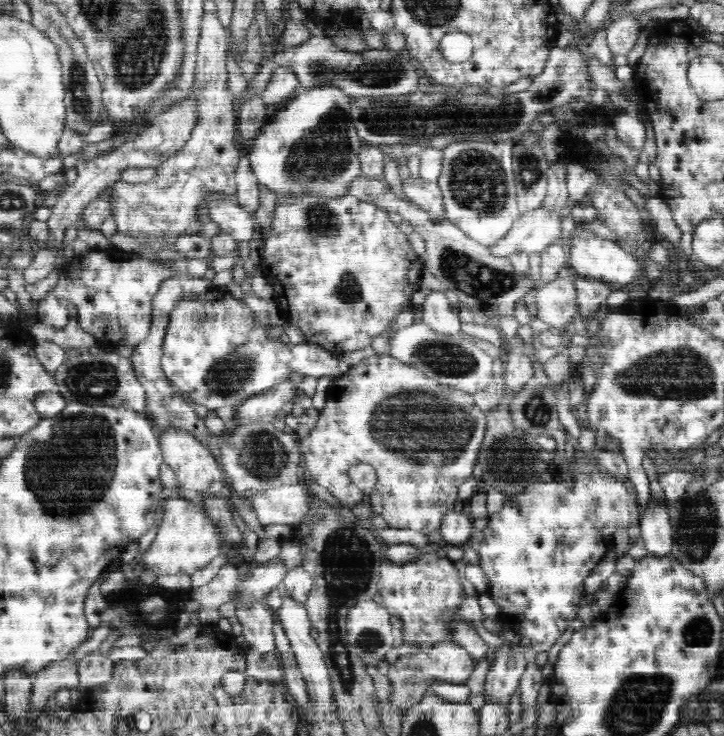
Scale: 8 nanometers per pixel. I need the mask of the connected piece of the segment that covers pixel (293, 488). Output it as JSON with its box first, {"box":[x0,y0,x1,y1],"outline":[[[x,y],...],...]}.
{"box":[251,485,314,527],"outline":[[[279,485],[256,492],[251,505],[264,527],[271,524],[295,526],[306,518],[310,497],[314,496],[305,485]]]}

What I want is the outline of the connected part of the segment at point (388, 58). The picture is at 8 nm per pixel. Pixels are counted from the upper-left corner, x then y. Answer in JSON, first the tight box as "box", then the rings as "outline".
{"box":[233,35,424,111],"outline":[[[329,35],[311,36],[306,42],[275,53],[272,60],[265,60],[258,67],[258,72],[247,82],[244,91],[233,98],[234,111],[238,102],[252,100],[254,94],[261,96],[272,73],[278,67],[288,67],[298,77],[303,90],[314,86],[333,86],[344,91],[351,98],[381,98],[382,96],[404,96],[418,90],[418,80],[424,75],[421,64],[404,49],[395,53],[384,48],[350,52],[336,49]]]}

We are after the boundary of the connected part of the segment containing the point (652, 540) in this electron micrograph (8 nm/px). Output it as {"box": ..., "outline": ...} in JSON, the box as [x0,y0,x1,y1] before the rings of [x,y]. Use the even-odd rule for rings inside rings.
{"box":[639,497,673,557],"outline":[[[651,497],[648,508],[641,516],[639,526],[648,554],[657,557],[670,554],[673,547],[673,530],[664,500]]]}

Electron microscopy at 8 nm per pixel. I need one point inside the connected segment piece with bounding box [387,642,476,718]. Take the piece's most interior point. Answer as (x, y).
(411, 675)

